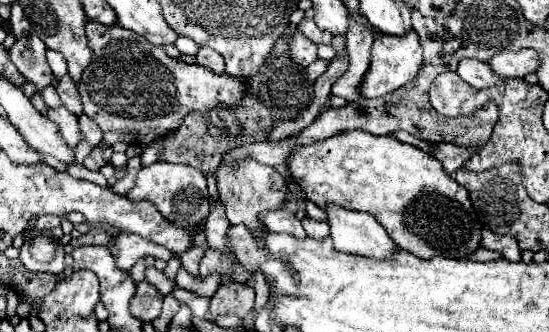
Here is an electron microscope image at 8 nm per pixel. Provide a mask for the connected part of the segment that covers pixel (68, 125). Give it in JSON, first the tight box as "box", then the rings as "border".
{"box":[41,106,81,150],"border":[[[61,106],[59,108],[45,108],[41,114],[59,126],[59,134],[63,136],[67,146],[75,150],[79,140],[81,140],[81,130],[79,130],[77,116],[73,116],[71,112],[65,112],[65,108],[61,108]]]}

